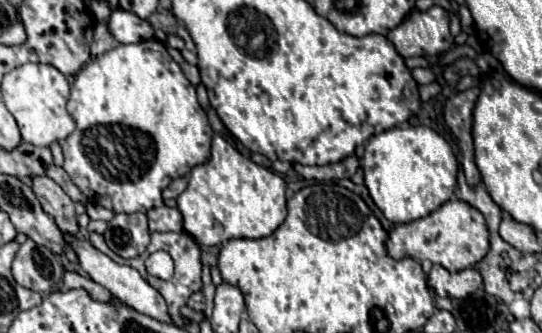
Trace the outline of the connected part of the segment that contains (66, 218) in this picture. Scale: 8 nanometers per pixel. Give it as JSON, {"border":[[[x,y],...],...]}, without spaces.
{"border":[[[34,177],[32,189],[42,203],[42,209],[52,215],[58,227],[68,235],[78,235],[78,215],[74,211],[74,201],[48,177]]]}

